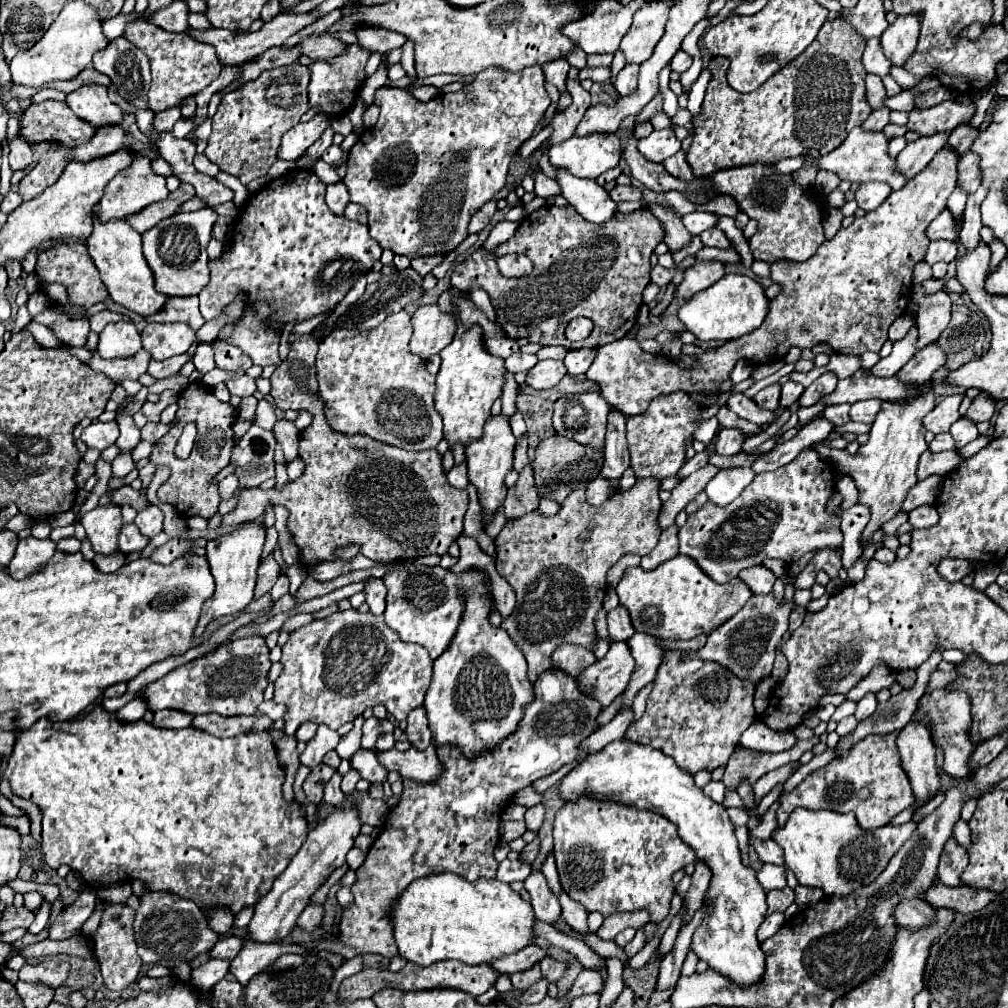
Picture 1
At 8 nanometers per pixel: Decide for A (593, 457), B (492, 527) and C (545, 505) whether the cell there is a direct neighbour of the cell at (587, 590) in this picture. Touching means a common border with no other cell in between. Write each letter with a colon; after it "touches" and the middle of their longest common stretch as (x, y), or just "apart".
A: touches (573, 491)
B: touches (501, 529)
C: touches (548, 515)

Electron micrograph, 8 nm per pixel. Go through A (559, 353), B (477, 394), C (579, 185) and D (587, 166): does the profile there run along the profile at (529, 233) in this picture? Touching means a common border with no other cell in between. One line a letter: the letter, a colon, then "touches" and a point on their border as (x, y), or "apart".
A: touches (558, 344)
B: touches (460, 289)
C: touches (587, 219)
D: apart

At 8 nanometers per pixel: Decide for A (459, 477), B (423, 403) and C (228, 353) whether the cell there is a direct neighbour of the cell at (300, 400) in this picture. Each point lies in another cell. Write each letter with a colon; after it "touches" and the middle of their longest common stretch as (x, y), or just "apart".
A: touches (452, 484)
B: touches (356, 432)
C: apart

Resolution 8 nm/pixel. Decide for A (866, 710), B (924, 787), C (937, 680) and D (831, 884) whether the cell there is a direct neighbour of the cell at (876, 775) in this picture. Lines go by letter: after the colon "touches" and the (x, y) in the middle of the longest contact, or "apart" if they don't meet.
A: apart
B: touches (903, 769)
C: apart
D: touches (835, 811)

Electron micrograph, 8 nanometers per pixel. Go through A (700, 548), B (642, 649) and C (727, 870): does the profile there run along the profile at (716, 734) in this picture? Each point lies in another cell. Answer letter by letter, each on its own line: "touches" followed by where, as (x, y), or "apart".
A: apart
B: touches (659, 665)
C: touches (685, 770)

